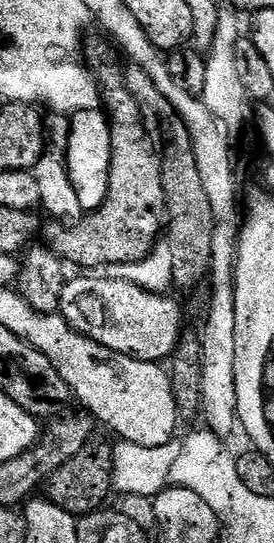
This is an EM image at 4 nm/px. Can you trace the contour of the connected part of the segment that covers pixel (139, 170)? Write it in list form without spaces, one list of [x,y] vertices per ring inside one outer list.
[[[102,63],[98,71],[96,67],[96,78],[104,92],[112,141],[108,197],[98,210],[83,214],[82,220],[73,226],[51,222],[45,239],[67,264],[82,267],[78,269],[108,269],[114,263],[135,263],[145,259],[159,242],[166,219],[158,156],[146,136],[140,109],[132,93],[128,93],[123,72],[117,71],[110,63]]]

